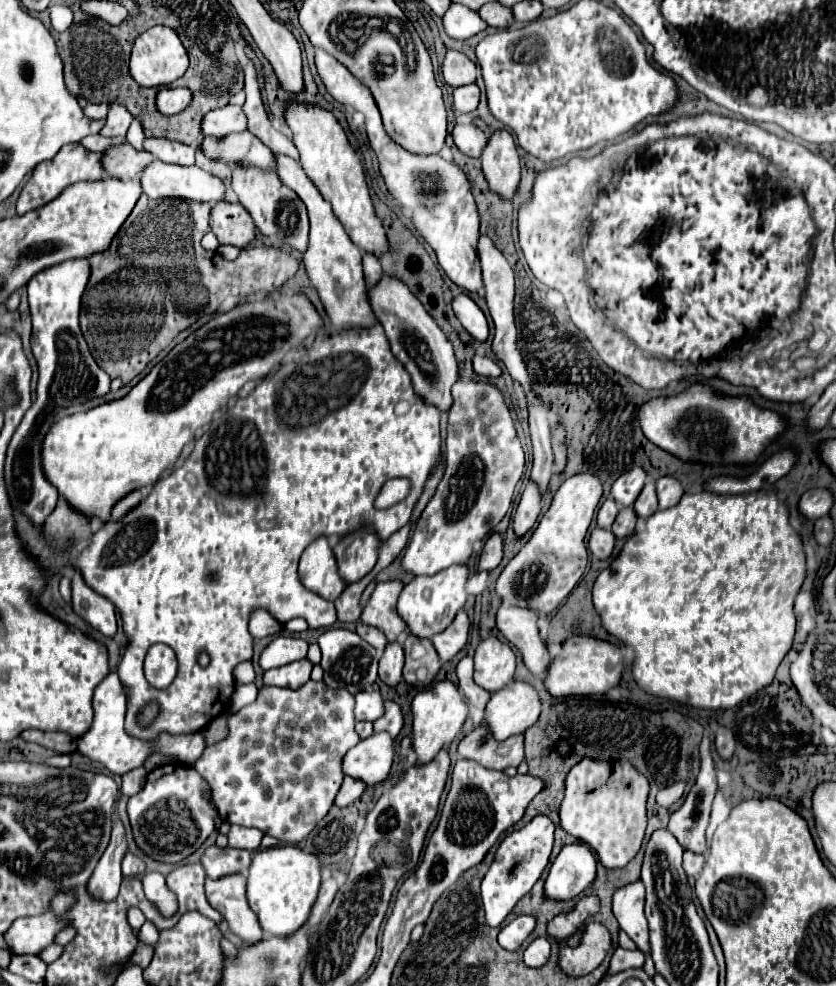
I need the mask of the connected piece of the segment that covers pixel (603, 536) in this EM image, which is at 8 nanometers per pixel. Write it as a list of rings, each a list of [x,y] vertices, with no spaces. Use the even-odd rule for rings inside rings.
[[[595,528],[589,536],[589,550],[595,558],[605,560],[611,556],[615,546],[615,536],[611,530],[603,530],[603,528]]]

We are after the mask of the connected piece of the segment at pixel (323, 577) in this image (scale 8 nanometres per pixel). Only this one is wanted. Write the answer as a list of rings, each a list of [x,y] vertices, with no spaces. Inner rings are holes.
[[[325,536],[311,542],[301,554],[299,576],[307,590],[317,592],[325,600],[337,600],[347,588],[347,582],[339,578],[337,562]]]

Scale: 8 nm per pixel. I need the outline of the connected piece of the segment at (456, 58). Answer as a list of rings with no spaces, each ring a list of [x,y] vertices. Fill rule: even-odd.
[[[449,50],[445,54],[441,70],[443,70],[445,82],[449,86],[453,86],[453,88],[459,88],[459,86],[465,86],[465,84],[473,84],[475,76],[477,76],[475,64],[463,52],[457,52],[457,50]]]

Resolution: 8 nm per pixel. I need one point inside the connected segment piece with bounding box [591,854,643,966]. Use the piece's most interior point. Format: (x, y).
(607, 881)

